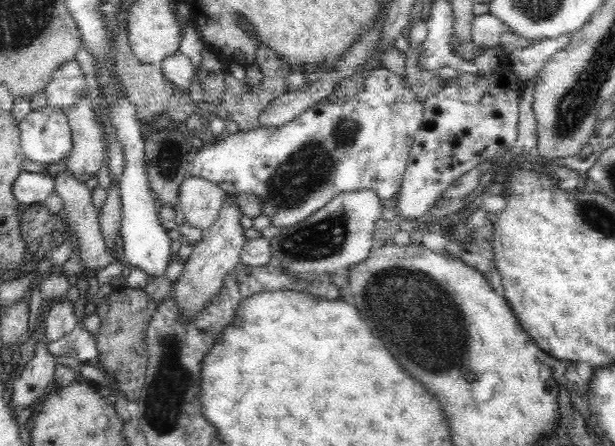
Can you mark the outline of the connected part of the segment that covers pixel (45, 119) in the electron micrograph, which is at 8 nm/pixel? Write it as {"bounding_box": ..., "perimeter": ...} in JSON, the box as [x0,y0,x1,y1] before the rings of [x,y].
{"bounding_box":[18,106,71,166],"perimeter":[[[45,106],[38,112],[29,112],[18,129],[25,159],[48,166],[71,151],[71,127],[60,108]]]}

